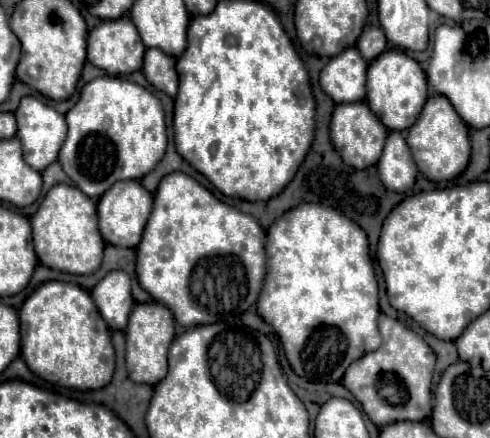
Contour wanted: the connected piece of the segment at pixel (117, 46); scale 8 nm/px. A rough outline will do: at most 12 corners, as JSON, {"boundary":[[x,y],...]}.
{"boundary":[[130,18],[88,36],[88,62],[108,74],[142,68],[146,46]]}

